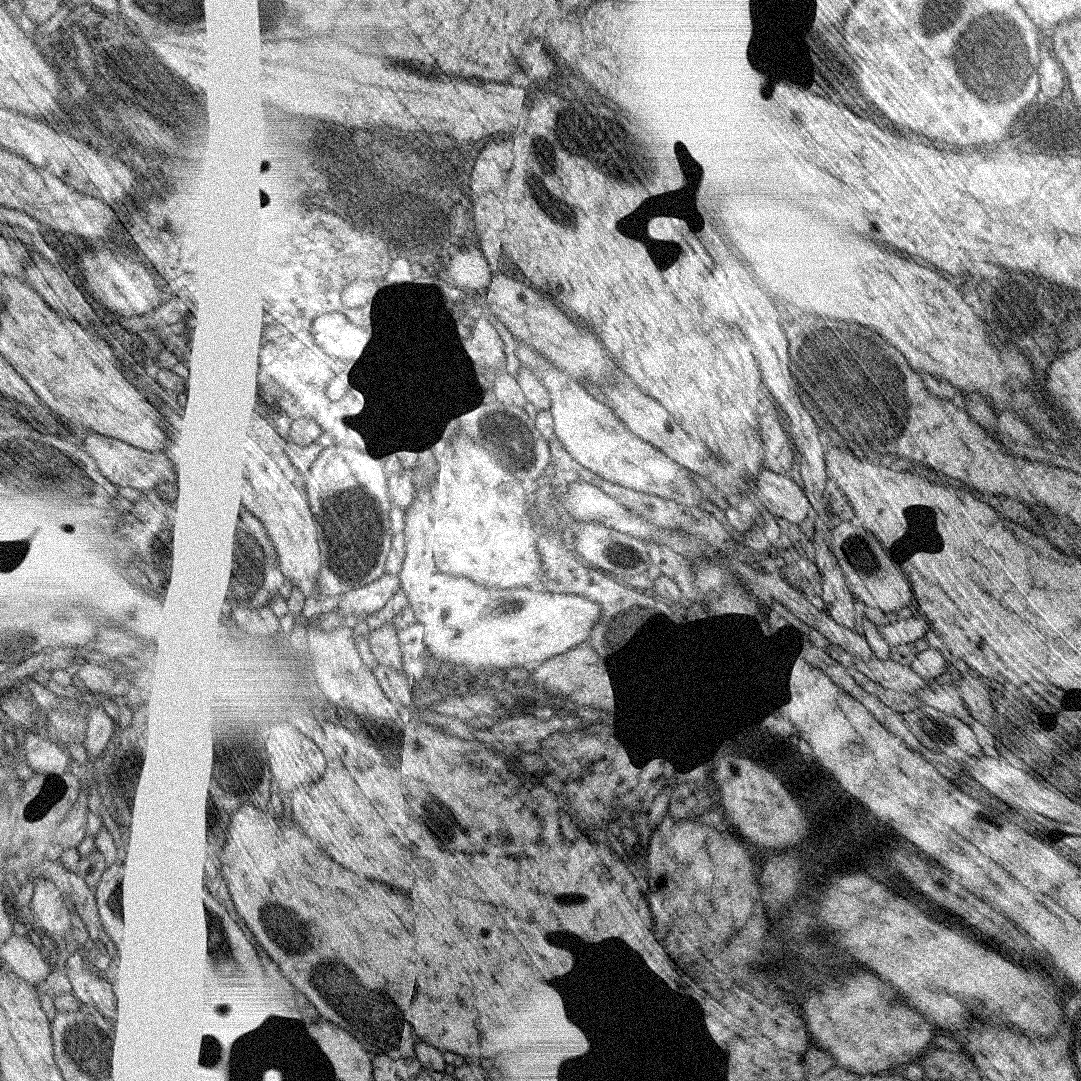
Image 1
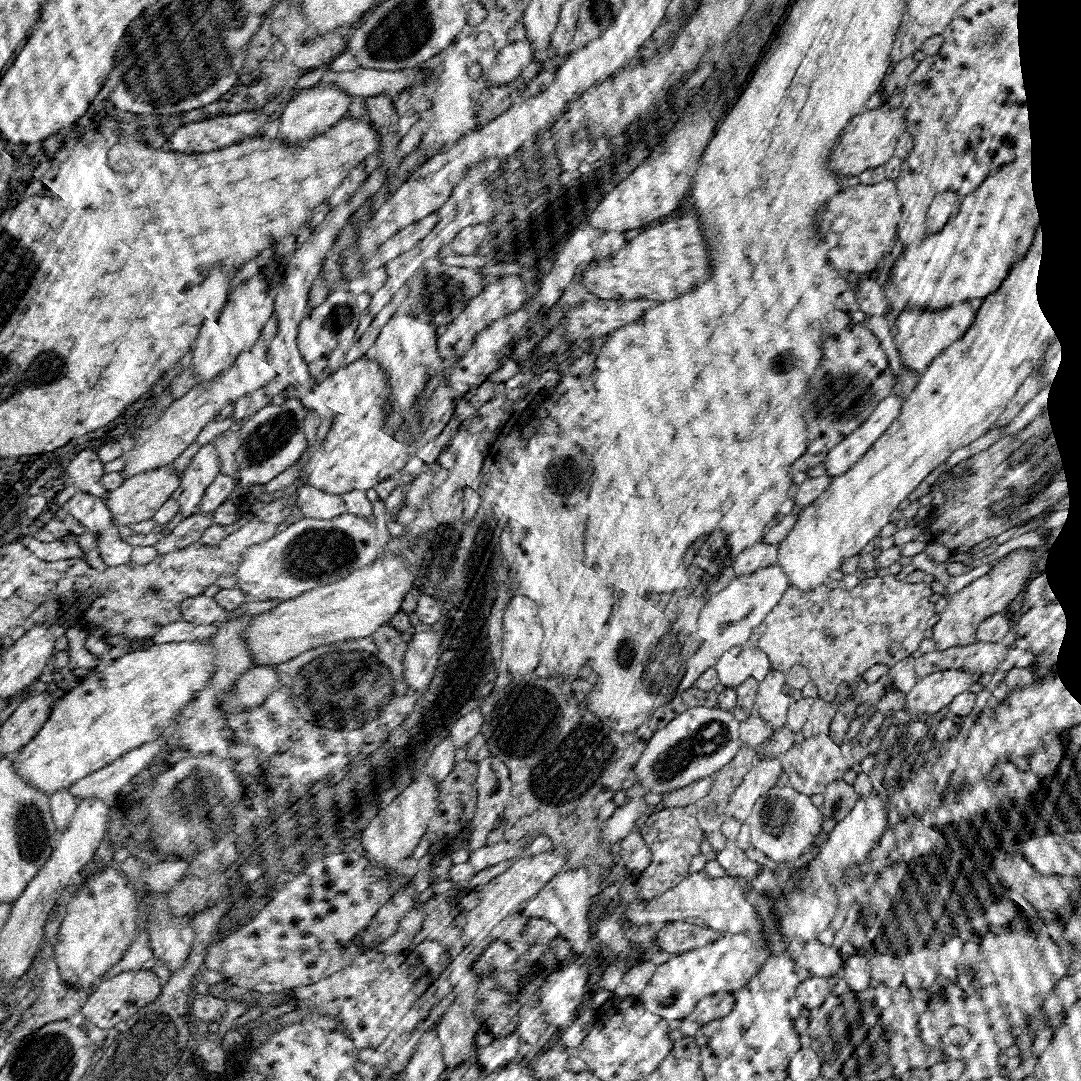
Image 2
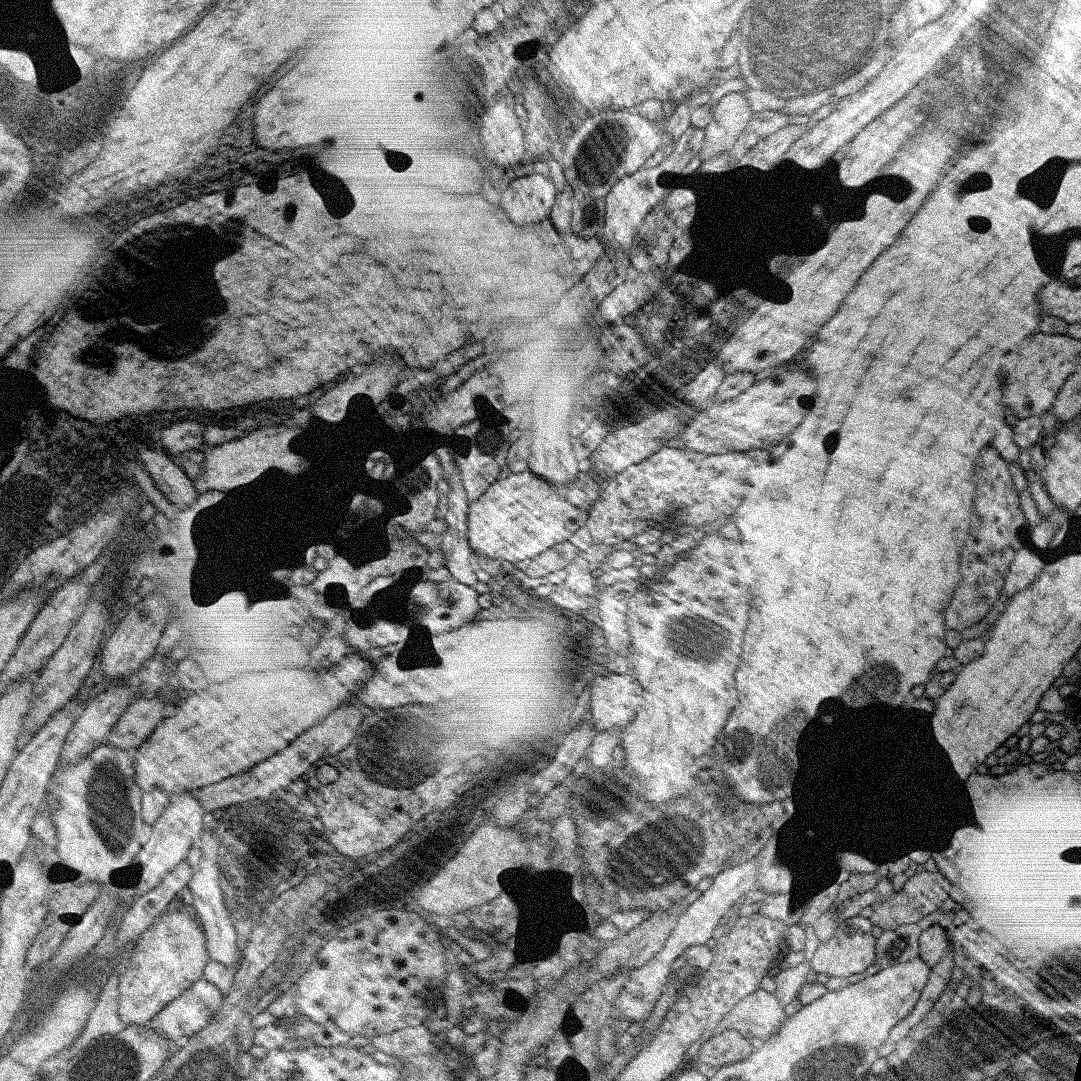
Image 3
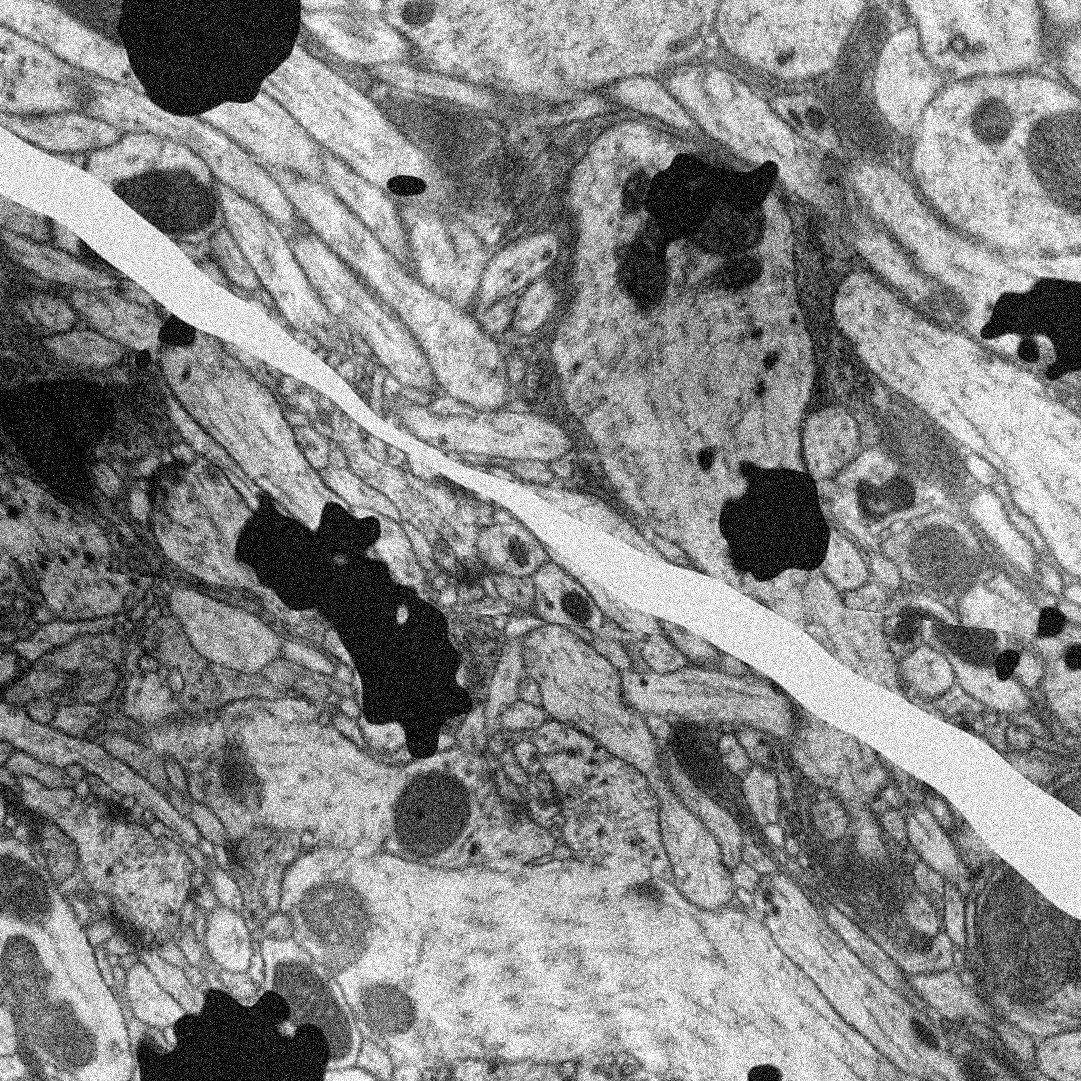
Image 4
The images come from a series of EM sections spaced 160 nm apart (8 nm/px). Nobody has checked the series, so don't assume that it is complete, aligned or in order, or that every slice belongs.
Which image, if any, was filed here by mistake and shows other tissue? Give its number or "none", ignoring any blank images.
none

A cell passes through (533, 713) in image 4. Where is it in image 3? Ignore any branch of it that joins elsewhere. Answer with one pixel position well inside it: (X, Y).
(581, 582)

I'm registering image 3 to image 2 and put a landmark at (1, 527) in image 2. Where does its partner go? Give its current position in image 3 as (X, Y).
(90, 504)

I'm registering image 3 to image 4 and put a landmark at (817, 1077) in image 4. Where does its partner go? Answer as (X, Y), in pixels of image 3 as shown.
(978, 256)

